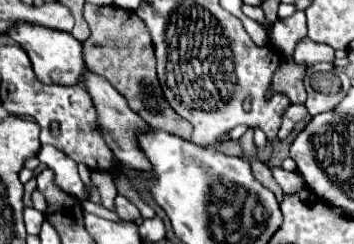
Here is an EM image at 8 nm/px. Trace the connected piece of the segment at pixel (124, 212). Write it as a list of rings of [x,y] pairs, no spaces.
[[[121,195],[115,197],[115,213],[117,213],[121,219],[125,219],[125,221],[135,221],[135,219],[141,217],[141,215],[139,215],[139,209],[137,209],[133,203],[129,203],[125,197],[121,197]]]

